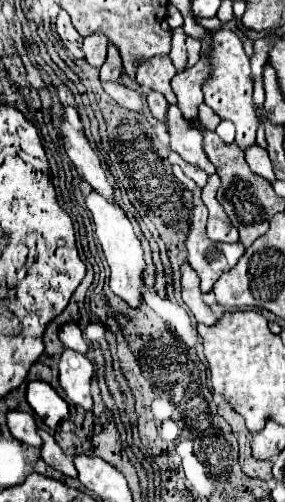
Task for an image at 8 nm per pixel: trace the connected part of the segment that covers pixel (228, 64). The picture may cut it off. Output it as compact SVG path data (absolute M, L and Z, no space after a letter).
M223 26L219 32L213 34L213 74L203 86L205 104L213 108L219 116L229 116L229 120L237 126L235 142L239 148L247 150L255 142L255 130L259 126L259 120L253 112L253 82L251 82L251 66L249 58L245 56L243 42L235 32L231 32L227 26Z

